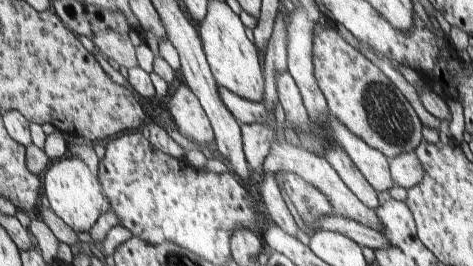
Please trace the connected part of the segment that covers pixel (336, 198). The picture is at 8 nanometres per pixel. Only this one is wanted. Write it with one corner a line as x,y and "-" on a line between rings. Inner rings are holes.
275,140
271,144
271,151
264,162
262,163
262,173
275,175
278,171
286,173
295,173
302,177
306,182
309,182
316,190
322,191
322,194
331,202
333,212
353,221
359,222
368,228
381,232
381,224
376,213
371,208
368,208
347,186
342,182
338,173
329,165
329,162
306,148
296,147
288,142
280,144

